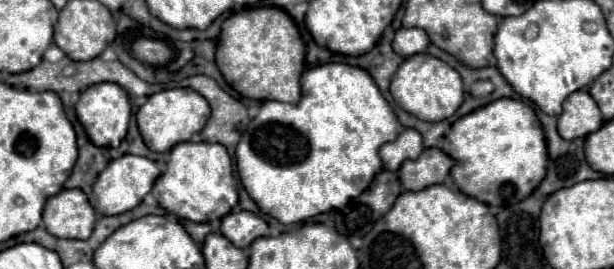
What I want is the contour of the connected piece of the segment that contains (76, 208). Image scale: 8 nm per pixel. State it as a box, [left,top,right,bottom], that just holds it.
[43,190,95,240]

